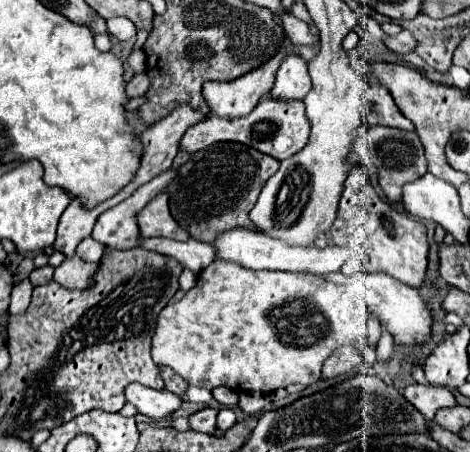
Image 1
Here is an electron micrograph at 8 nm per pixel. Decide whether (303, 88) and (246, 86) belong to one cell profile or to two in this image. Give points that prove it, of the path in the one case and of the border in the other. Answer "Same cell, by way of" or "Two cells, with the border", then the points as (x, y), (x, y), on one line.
Two cells, with the border (270, 96), (271, 89), (274, 85), (277, 69), (280, 67), (281, 61), (289, 53)

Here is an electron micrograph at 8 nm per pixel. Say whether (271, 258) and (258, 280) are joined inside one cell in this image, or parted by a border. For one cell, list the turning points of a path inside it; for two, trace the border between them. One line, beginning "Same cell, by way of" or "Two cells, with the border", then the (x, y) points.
Two cells, with the border (216, 258), (238, 263), (247, 269), (254, 270), (288, 271), (316, 274), (317, 276), (325, 276), (332, 273)

